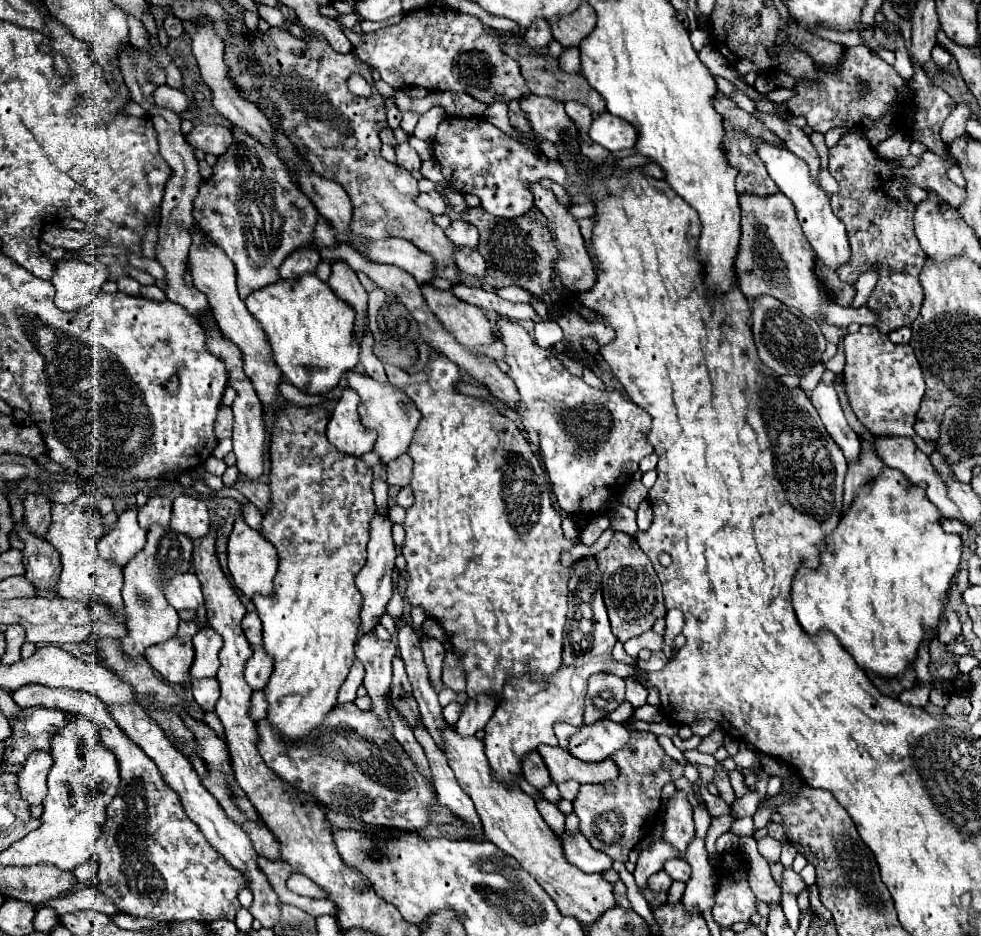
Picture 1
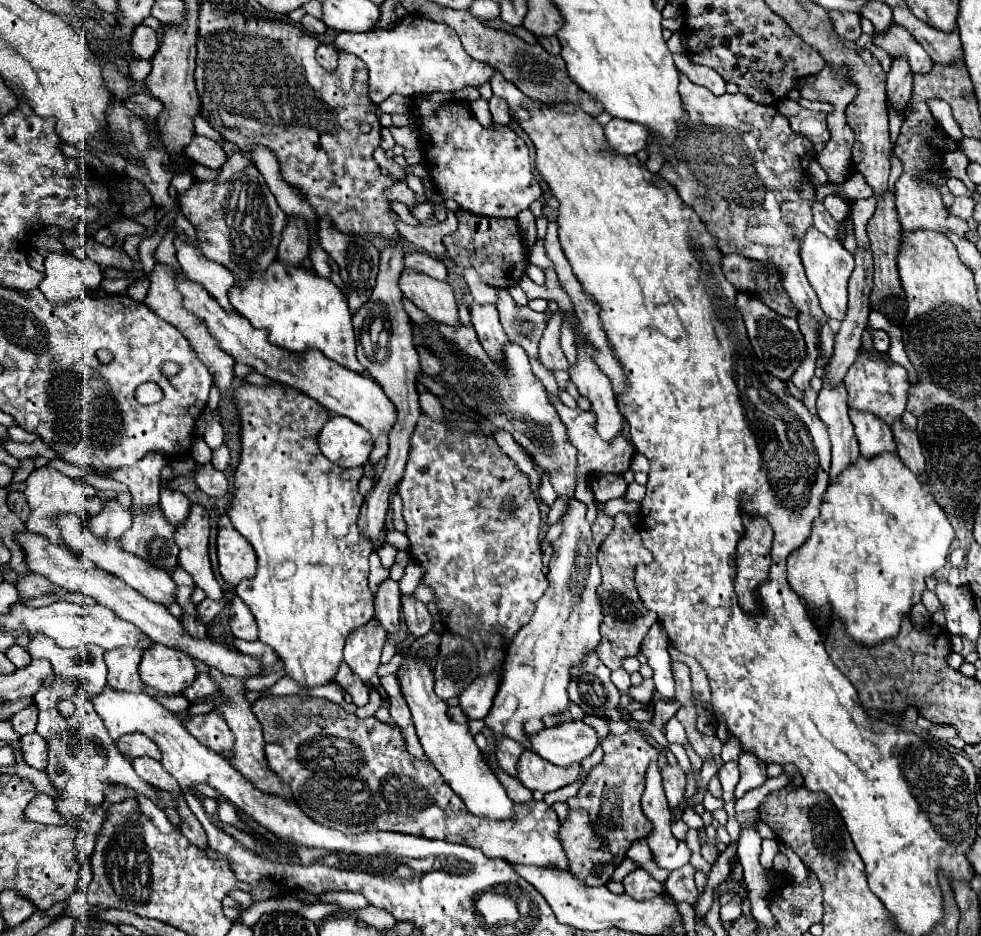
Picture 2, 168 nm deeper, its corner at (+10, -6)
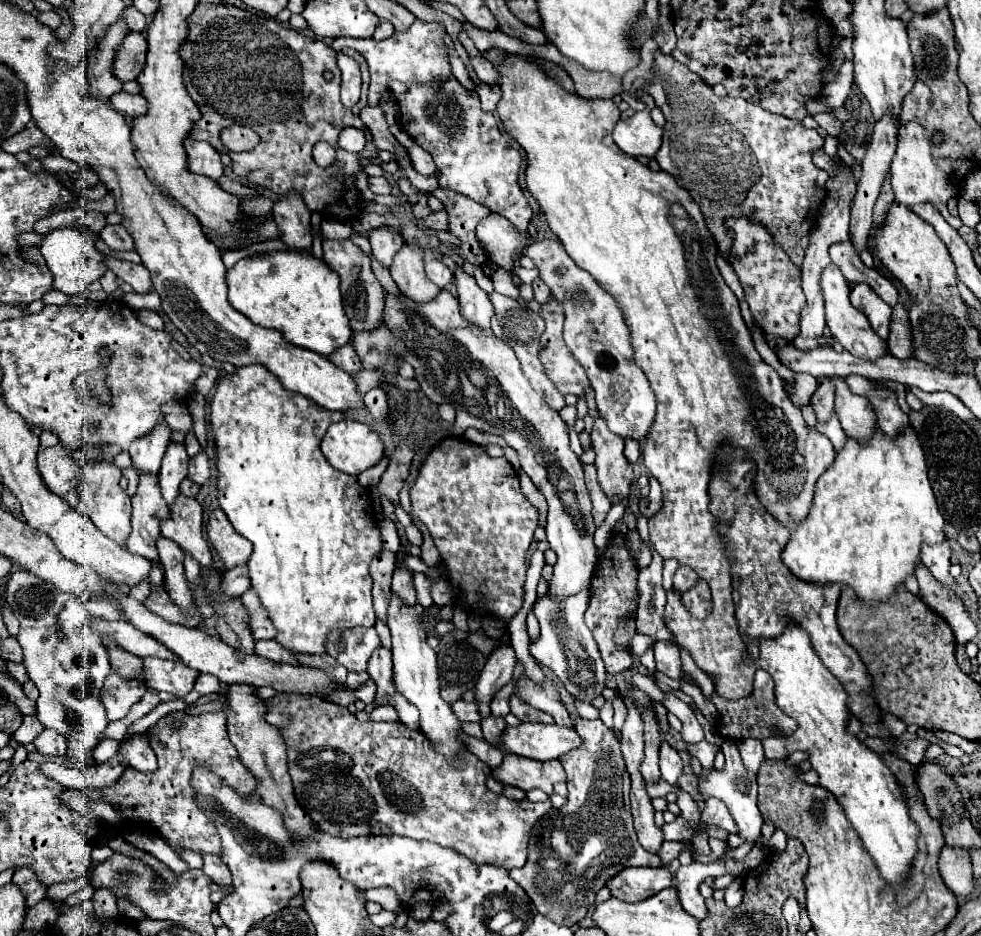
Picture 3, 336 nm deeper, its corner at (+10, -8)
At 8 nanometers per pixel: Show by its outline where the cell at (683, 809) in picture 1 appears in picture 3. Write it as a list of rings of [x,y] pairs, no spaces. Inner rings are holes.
[[[662,742],[660,746],[660,772],[662,780],[666,780],[670,786],[676,788],[678,778],[682,776],[682,758],[668,742]]]

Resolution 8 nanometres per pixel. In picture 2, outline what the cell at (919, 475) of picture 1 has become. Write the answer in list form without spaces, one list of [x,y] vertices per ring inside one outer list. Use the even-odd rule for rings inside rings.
[[[852,408],[848,414],[854,424],[860,452],[864,456],[872,458],[880,452],[896,452],[892,430],[888,424],[882,424],[882,420],[878,420],[878,416],[870,416],[868,412],[854,412]]]

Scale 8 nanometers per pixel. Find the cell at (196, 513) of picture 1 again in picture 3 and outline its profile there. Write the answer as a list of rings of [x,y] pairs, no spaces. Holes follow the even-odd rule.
[[[170,444],[170,450],[166,450],[166,458],[162,460],[162,470],[158,474],[160,490],[168,506],[174,504],[174,500],[180,494],[180,482],[188,474],[188,460],[190,456],[184,450],[184,444]]]

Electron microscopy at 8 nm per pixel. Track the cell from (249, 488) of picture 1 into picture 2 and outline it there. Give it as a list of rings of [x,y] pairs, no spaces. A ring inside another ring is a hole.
[[[212,464],[200,466],[200,468],[194,472],[194,478],[196,478],[198,488],[200,488],[204,494],[224,496],[226,492],[230,492],[230,486],[228,486],[224,474],[218,472]]]

